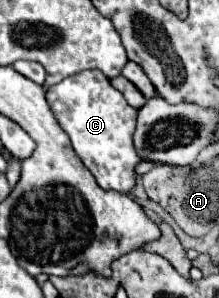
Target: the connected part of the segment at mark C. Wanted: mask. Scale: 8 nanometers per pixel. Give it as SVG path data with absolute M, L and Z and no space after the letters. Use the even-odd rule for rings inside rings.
M89 69L63 79L53 87L45 87L45 95L59 125L69 135L75 153L93 173L103 189L129 193L135 187L135 167L141 163L133 145L133 129L137 125L137 109L129 107L125 97L113 89L111 81L99 71Z

